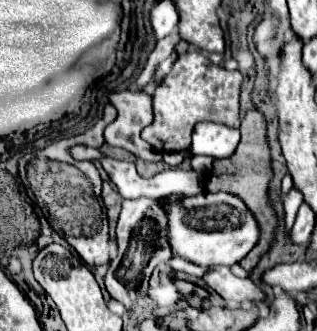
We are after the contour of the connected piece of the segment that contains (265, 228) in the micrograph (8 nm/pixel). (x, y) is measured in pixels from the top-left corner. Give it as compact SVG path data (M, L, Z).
M256 109L248 111L244 115L244 119L242 119L240 133L242 133L242 139L240 139L240 145L234 151L234 155L228 157L228 159L216 159L212 163L212 169L208 171L206 181L204 181L204 189L212 191L212 193L226 191L226 193L232 193L232 195L240 197L246 203L246 207L250 209L250 213L254 215L254 219L258 221L258 227L260 227L258 243L240 261L240 265L246 271L252 271L256 267L258 259L262 257L262 253L266 253L266 249L270 247L272 235L274 235L274 229L276 229L276 215L274 215L274 211L268 205L268 181L272 177L272 169L270 169L270 149L268 149L268 141L266 141L264 115L260 111L256 111Z

